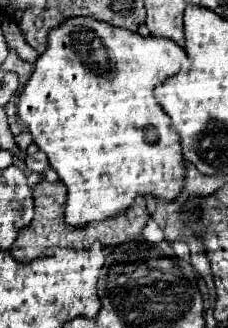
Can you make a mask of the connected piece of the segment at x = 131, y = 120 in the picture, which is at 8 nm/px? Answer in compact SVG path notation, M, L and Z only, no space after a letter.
M75 17L71 21L65 21L63 25L55 27L49 33L49 45L47 51L37 59L35 63L35 71L31 75L31 79L27 81L23 93L17 99L17 107L19 107L19 119L21 123L25 123L33 135L33 141L37 143L37 147L47 155L49 165L59 173L61 181L67 187L67 205L65 205L65 221L71 227L85 227L93 221L105 221L105 219L113 219L119 217L121 213L125 213L133 199L137 195L151 195L155 199L163 199L163 201L175 201L179 197L179 193L185 187L185 165L183 165L183 149L181 149L181 141L179 141L179 133L171 129L171 117L161 109L161 105L157 103L153 89L157 85L161 85L163 81L167 81L169 77L177 75L181 71L181 67L187 63L187 53L175 45L169 39L163 37L141 37L139 33L131 33L127 29L115 29L113 25L107 25L103 21L95 21L89 17Z

